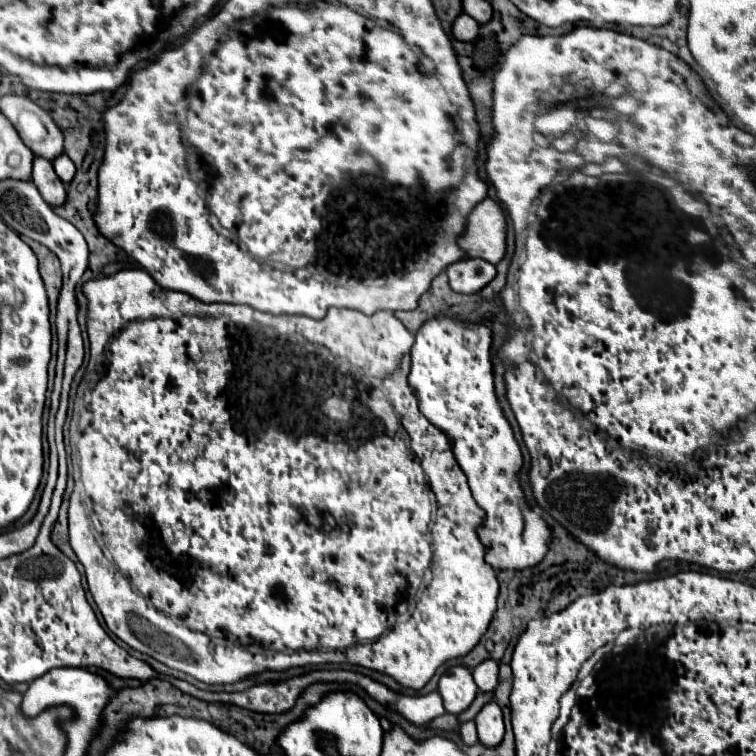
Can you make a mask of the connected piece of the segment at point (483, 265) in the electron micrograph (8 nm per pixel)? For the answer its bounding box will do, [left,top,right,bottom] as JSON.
[446,259,496,293]

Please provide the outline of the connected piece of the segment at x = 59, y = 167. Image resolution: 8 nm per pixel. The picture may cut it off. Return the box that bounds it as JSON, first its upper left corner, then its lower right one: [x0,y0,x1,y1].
[54,153,76,185]

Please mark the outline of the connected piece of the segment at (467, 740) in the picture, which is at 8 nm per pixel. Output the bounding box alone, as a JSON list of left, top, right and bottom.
[460,721,478,745]

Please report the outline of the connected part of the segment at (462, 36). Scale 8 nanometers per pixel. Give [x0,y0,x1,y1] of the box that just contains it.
[452,13,480,41]

